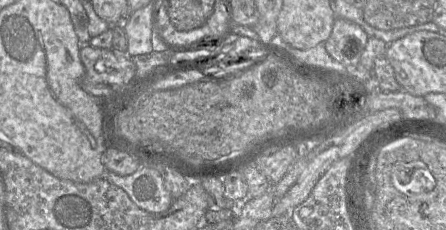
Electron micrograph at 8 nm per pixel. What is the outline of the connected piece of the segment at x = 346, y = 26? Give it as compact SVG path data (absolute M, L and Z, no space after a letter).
M336 18L329 38L324 42L329 55L344 66L357 65L369 36L356 23Z

